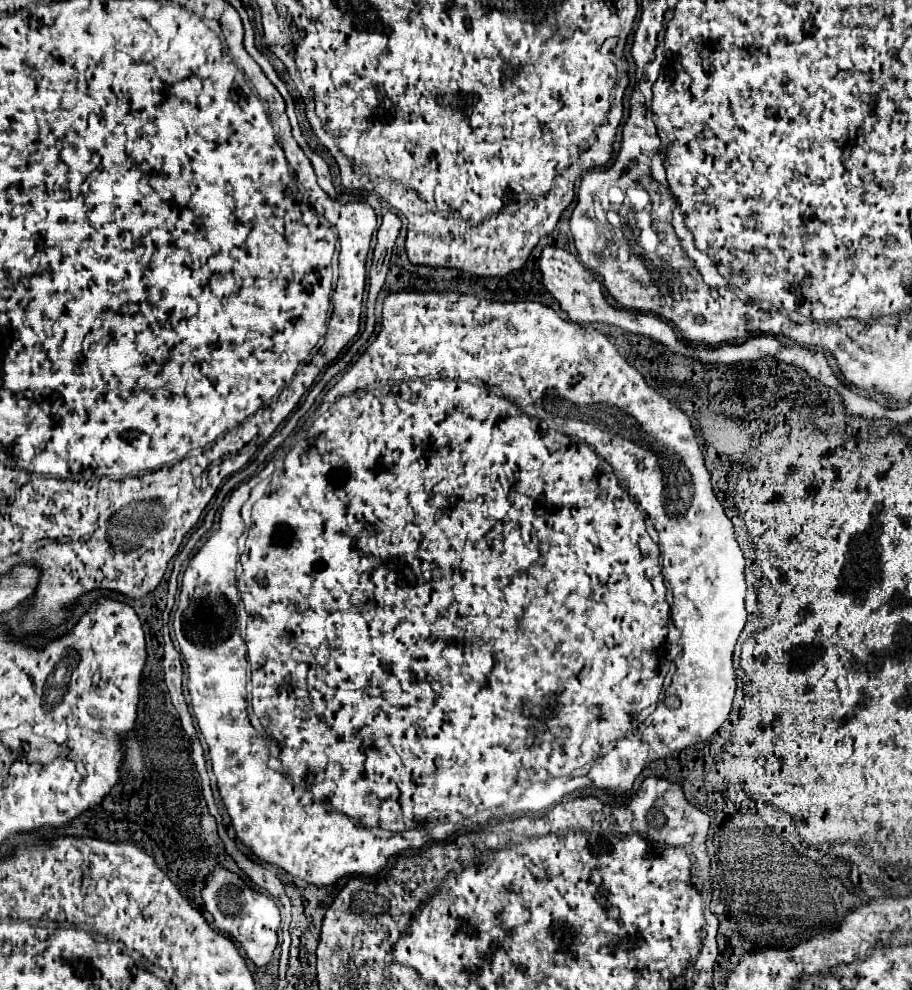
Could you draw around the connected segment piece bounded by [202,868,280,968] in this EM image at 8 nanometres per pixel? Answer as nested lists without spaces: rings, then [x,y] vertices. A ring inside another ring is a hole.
[[[216,868],[202,890],[202,898],[206,904],[206,910],[212,914],[214,924],[220,932],[228,934],[232,940],[240,942],[240,946],[246,950],[248,958],[258,966],[264,968],[274,954],[274,948],[278,944],[278,926],[280,926],[280,910],[274,904],[272,898],[262,896],[254,892],[246,882],[242,882],[236,874]]]

